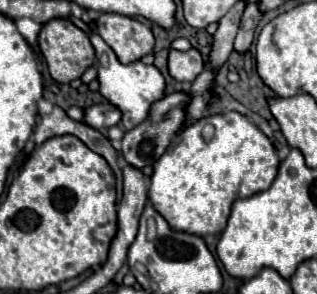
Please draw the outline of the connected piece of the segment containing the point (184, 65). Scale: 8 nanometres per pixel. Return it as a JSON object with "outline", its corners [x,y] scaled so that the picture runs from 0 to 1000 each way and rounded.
{"outline":[[[536,167],[530,187],[530,248],[568,282],[606,282],[644,241],[644,201],[625,167],[555,173]]]}

